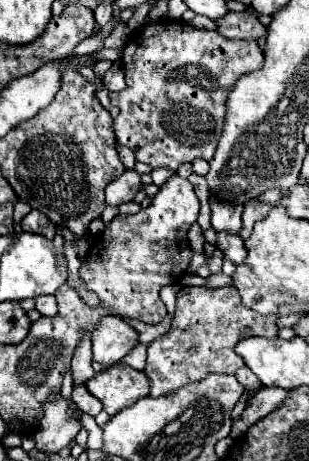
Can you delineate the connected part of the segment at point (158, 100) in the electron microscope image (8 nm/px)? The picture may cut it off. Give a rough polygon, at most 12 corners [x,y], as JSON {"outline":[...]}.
{"outline":[[137,30],[117,142],[153,168],[211,160],[255,40]]}

